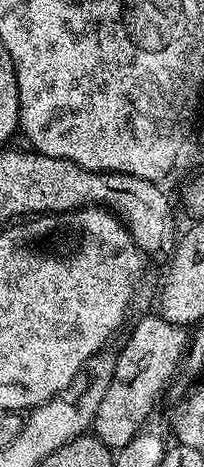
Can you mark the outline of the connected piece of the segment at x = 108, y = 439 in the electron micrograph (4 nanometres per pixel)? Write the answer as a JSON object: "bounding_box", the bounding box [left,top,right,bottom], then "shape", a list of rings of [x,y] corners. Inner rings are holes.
{"bounding_box":[92,314,187,450],"shape":[[[160,314],[145,316],[133,328],[125,340],[121,352],[116,353],[115,374],[103,402],[99,402],[97,417],[93,420],[92,431],[108,448],[120,450],[136,436],[140,436],[157,399],[173,380],[177,367],[187,356],[187,332],[182,325],[167,322]]]}

